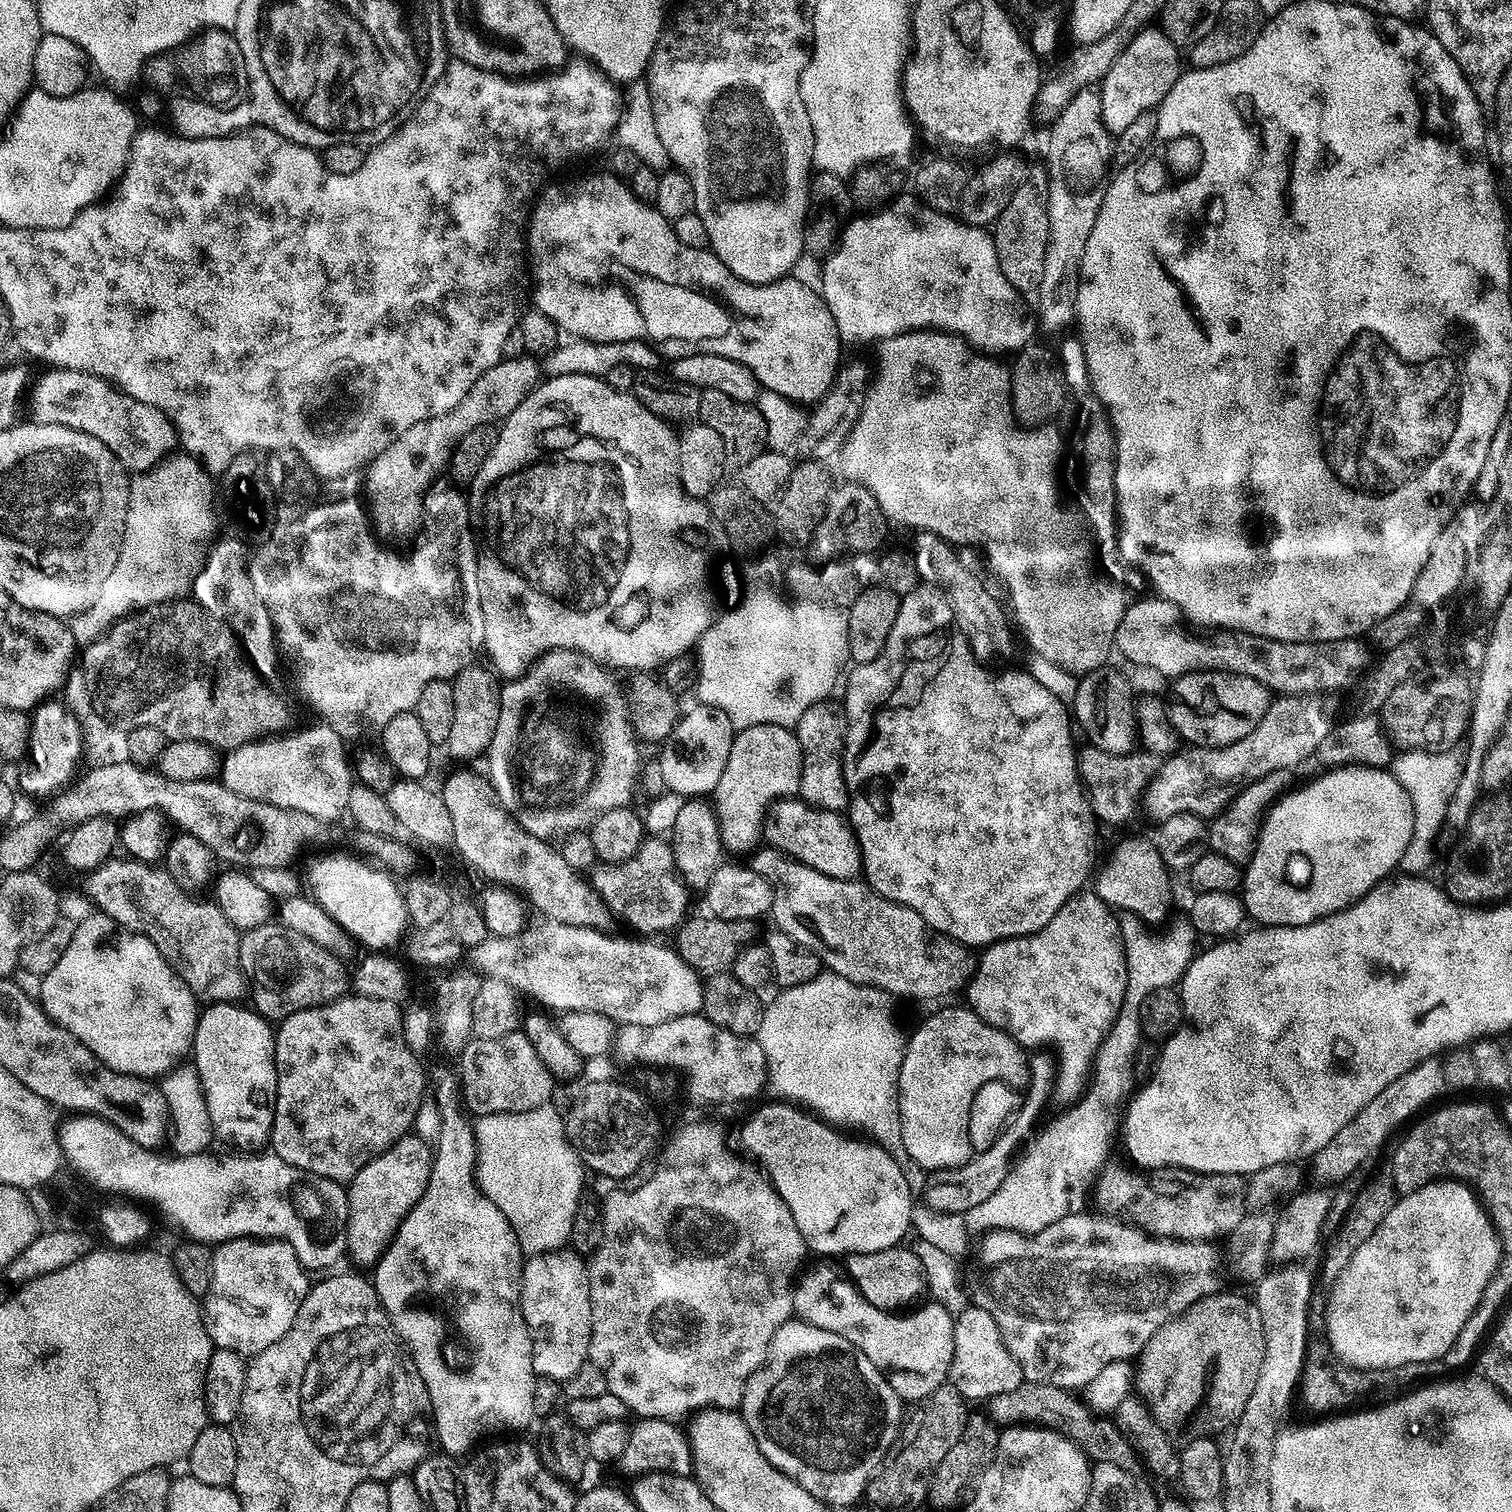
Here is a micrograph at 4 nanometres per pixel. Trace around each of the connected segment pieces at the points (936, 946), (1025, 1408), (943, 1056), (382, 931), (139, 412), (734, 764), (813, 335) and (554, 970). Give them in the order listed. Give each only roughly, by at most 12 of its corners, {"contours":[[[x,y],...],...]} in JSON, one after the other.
{"contours":[[[771,846],[773,920],[893,998],[959,993],[974,956],[863,879]],[[1025,1382],[986,1401],[997,1426],[1063,1432],[1089,1461],[1141,1471],[1108,1418],[1069,1389]],[[971,1008],[906,1040],[900,1129],[919,1168],[974,1155],[984,1083],[1028,1086],[1029,1053]],[[353,857],[313,866],[315,902],[357,941],[396,940],[401,885]],[[49,367],[35,423],[98,438],[129,473],[177,447],[162,410],[94,374]],[[792,728],[733,735],[710,793],[729,853],[761,843],[764,815],[800,791]],[[621,177],[549,183],[526,229],[561,333],[718,354],[819,402],[834,314],[735,276]],[[553,920],[467,953],[556,1014],[658,1026],[704,1006],[675,947]]]}

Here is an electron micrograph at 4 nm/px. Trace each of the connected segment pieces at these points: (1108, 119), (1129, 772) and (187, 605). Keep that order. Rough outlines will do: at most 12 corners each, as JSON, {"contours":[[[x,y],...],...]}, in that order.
{"contours":[[[1144,28],[1098,85],[1115,134],[1160,107],[1181,49]],[[1084,746],[1081,781],[1093,817],[1124,824],[1158,767],[1151,754]],[[195,599],[83,649],[92,708],[217,750],[283,733],[283,698]]]}

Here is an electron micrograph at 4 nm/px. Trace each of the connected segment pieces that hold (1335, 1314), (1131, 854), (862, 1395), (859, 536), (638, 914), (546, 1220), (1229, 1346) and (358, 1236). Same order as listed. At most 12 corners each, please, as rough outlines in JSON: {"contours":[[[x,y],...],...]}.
{"contours":[[[1463,1183],[1401,1195],[1335,1273],[1344,1368],[1443,1361],[1499,1264]],[[1132,836],[1111,852],[1094,891],[1155,924],[1168,876],[1155,841]],[[793,1318],[746,1382],[758,1450],[825,1506],[863,1497],[900,1395]],[[860,484],[833,491],[811,559],[872,552],[890,521]],[[646,838],[590,883],[633,933],[680,927],[688,904],[672,846]],[[549,1102],[474,1120],[475,1182],[525,1257],[569,1243],[586,1169]],[[1249,1297],[1167,1320],[1134,1388],[1179,1438],[1235,1425],[1265,1350]],[[420,1136],[347,1185],[346,1256],[371,1269],[432,1177]]]}

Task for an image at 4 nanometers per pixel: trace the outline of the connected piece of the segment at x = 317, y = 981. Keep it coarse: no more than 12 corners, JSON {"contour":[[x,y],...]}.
{"contour":[[281,922],[247,929],[240,968],[269,1022],[338,1000],[345,961]]}

